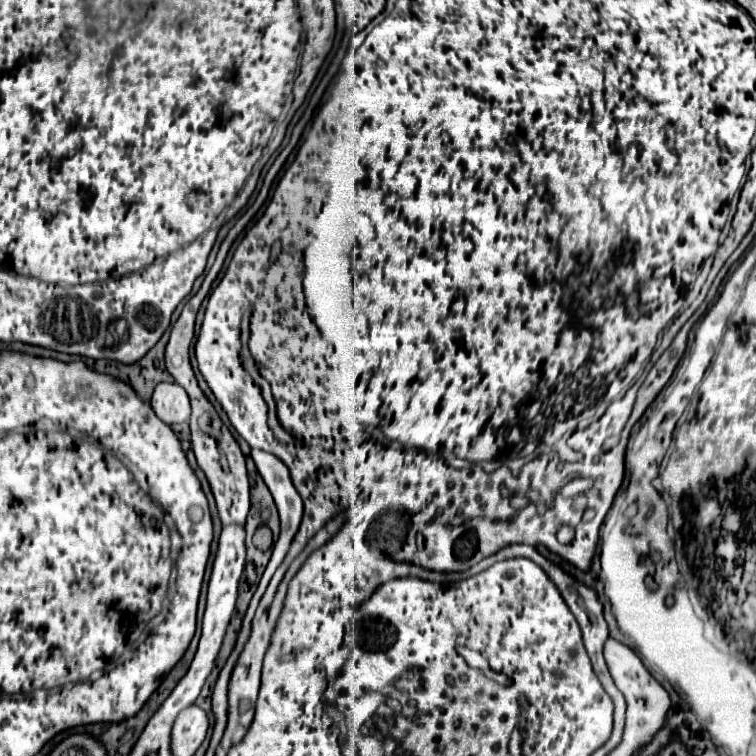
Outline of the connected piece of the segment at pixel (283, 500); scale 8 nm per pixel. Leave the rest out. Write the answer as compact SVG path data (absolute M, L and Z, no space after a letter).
M252 450L252 460L256 462L260 476L264 478L268 490L274 496L280 514L280 524L288 524L288 510L302 508L302 498L290 480L288 468L282 464L282 460L264 450Z

